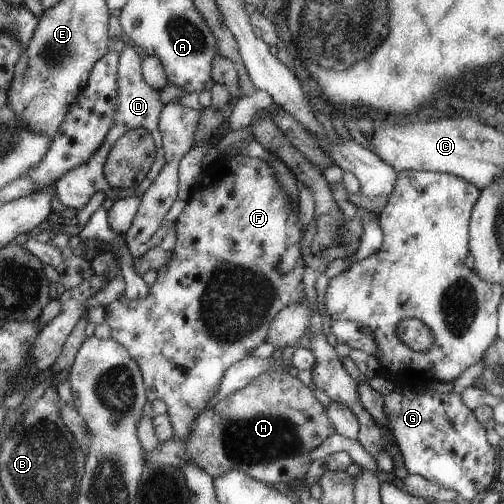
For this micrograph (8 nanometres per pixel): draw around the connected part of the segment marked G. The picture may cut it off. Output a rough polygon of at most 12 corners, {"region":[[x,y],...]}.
{"region":[[440,388],[382,398],[409,475],[469,502],[493,485],[484,426]]}

